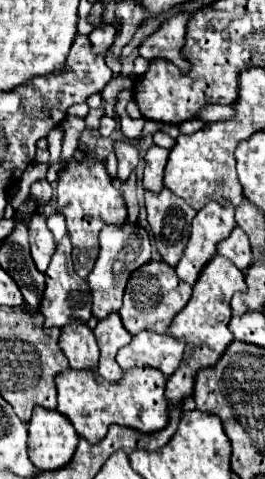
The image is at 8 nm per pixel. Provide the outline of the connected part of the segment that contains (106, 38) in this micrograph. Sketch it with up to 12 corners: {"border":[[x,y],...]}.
{"border":[[112,25],[96,27],[88,35],[92,51],[104,55],[116,29]]}

